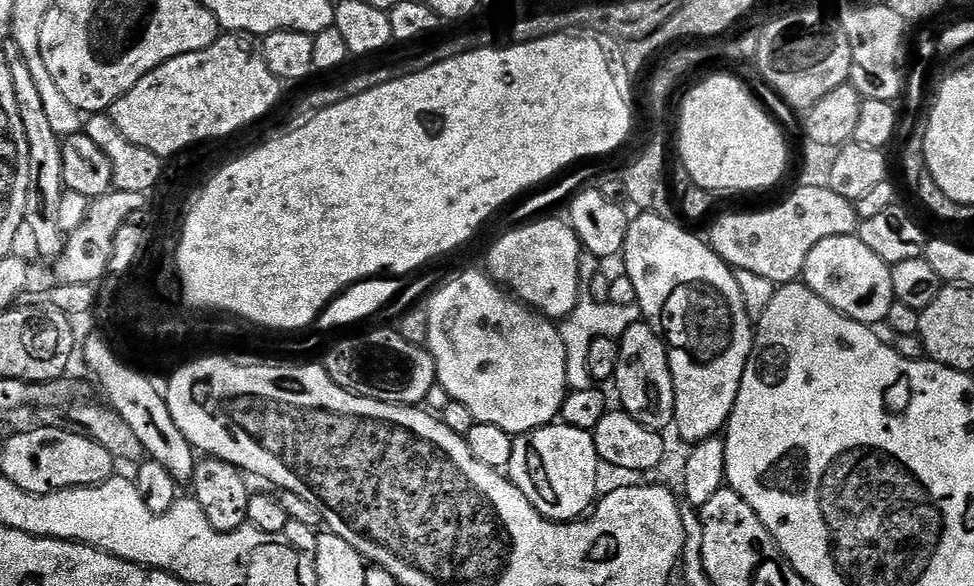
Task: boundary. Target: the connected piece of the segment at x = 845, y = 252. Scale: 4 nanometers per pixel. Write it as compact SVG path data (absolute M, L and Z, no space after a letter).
M856 234L835 236L818 242L818 246L810 250L810 258L806 258L802 280L810 290L814 290L814 294L818 294L832 308L837 308L842 315L869 326L883 325L887 321L890 306L896 298L890 265L882 258L878 258L878 254L874 254L874 250L870 250L870 246L866 246L866 242L862 242Z

